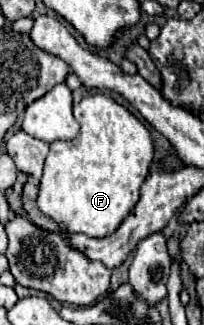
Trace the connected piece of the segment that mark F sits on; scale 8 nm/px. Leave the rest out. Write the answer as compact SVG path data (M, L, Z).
M104 93L86 95L74 105L74 117L80 123L80 135L50 145L38 205L44 215L64 223L70 233L106 237L118 229L140 199L138 191L154 157L152 137L142 121Z

